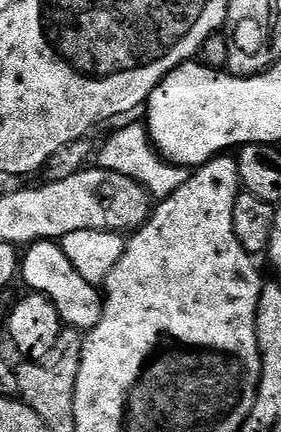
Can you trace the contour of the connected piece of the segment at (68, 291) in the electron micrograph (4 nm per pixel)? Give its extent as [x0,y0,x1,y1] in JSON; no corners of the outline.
[20,241,104,333]

